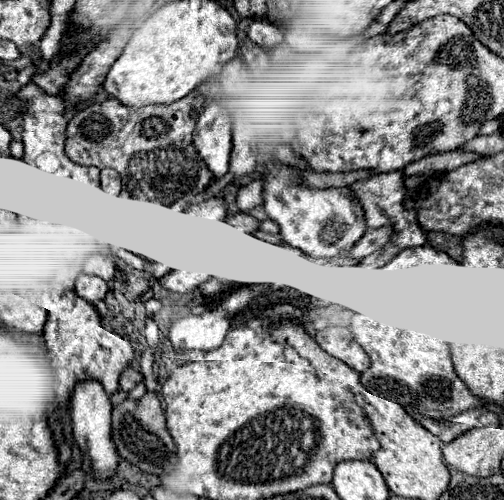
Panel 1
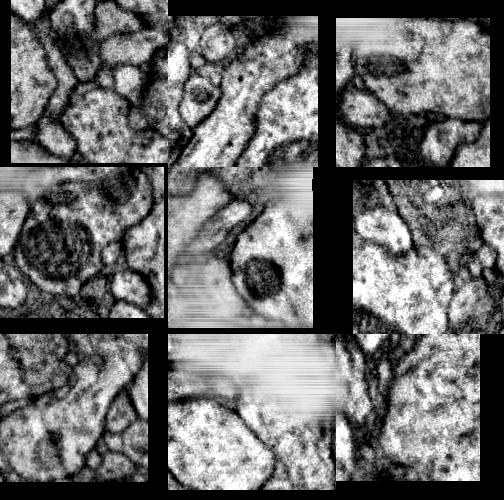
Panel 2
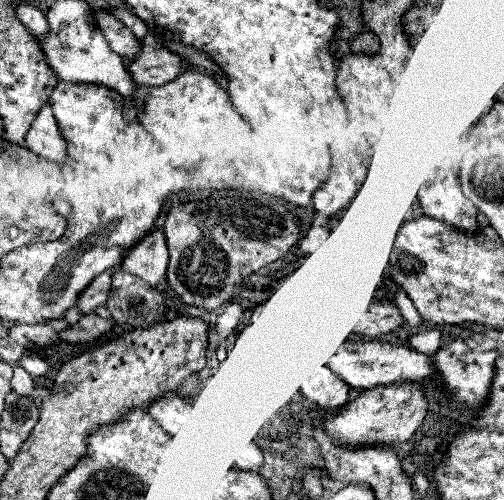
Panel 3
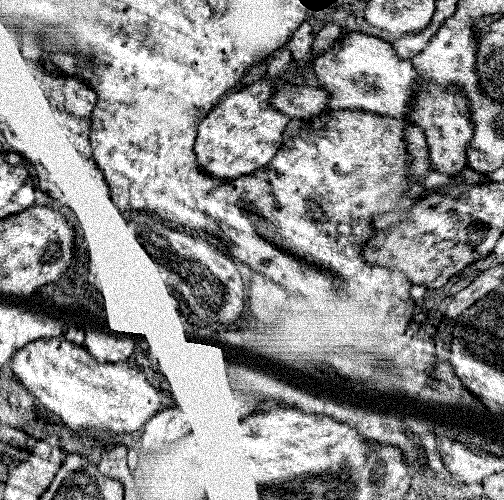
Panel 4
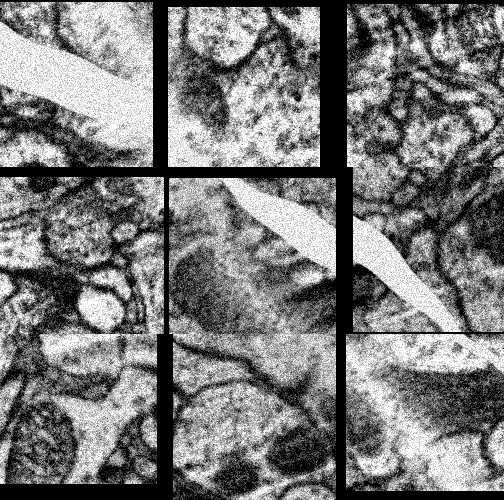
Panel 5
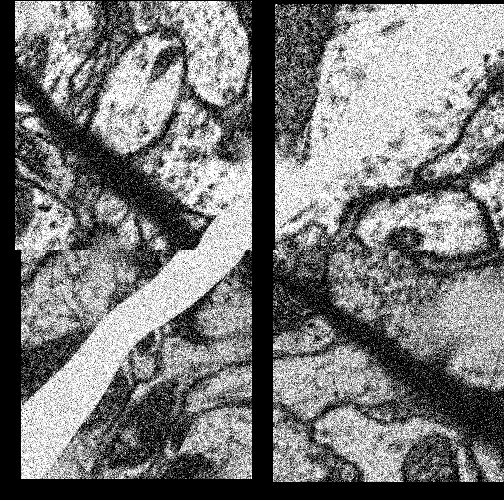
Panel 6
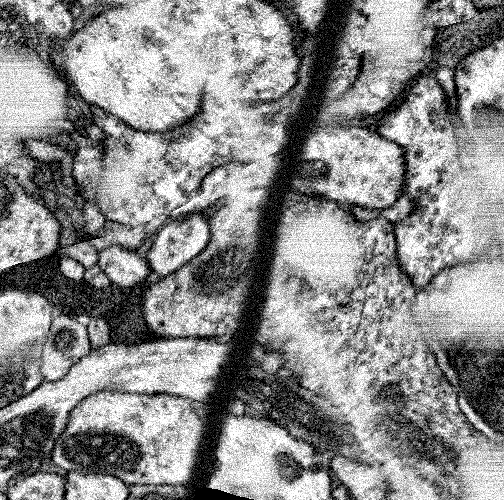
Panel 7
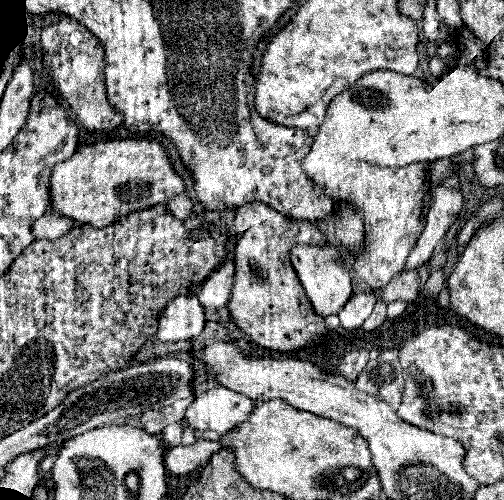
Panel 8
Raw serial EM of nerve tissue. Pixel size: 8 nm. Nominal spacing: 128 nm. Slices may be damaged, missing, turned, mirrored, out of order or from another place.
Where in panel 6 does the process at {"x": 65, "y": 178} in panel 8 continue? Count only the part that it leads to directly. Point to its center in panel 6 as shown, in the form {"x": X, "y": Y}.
{"x": 431, "y": 229}

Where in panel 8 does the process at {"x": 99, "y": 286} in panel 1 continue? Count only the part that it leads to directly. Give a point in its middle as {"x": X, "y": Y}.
{"x": 182, "y": 319}

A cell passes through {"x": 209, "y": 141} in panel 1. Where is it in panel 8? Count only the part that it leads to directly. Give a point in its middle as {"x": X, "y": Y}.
{"x": 330, "y": 287}

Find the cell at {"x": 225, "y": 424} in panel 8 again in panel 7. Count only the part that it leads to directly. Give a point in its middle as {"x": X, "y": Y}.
{"x": 281, "y": 476}

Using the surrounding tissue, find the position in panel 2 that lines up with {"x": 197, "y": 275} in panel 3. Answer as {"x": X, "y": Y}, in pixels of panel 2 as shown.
{"x": 59, "y": 250}

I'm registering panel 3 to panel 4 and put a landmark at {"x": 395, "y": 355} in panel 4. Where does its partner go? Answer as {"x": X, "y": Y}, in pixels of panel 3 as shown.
{"x": 11, "y": 327}

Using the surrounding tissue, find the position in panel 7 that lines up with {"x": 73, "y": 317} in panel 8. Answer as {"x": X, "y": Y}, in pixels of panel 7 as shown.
{"x": 356, "y": 334}

